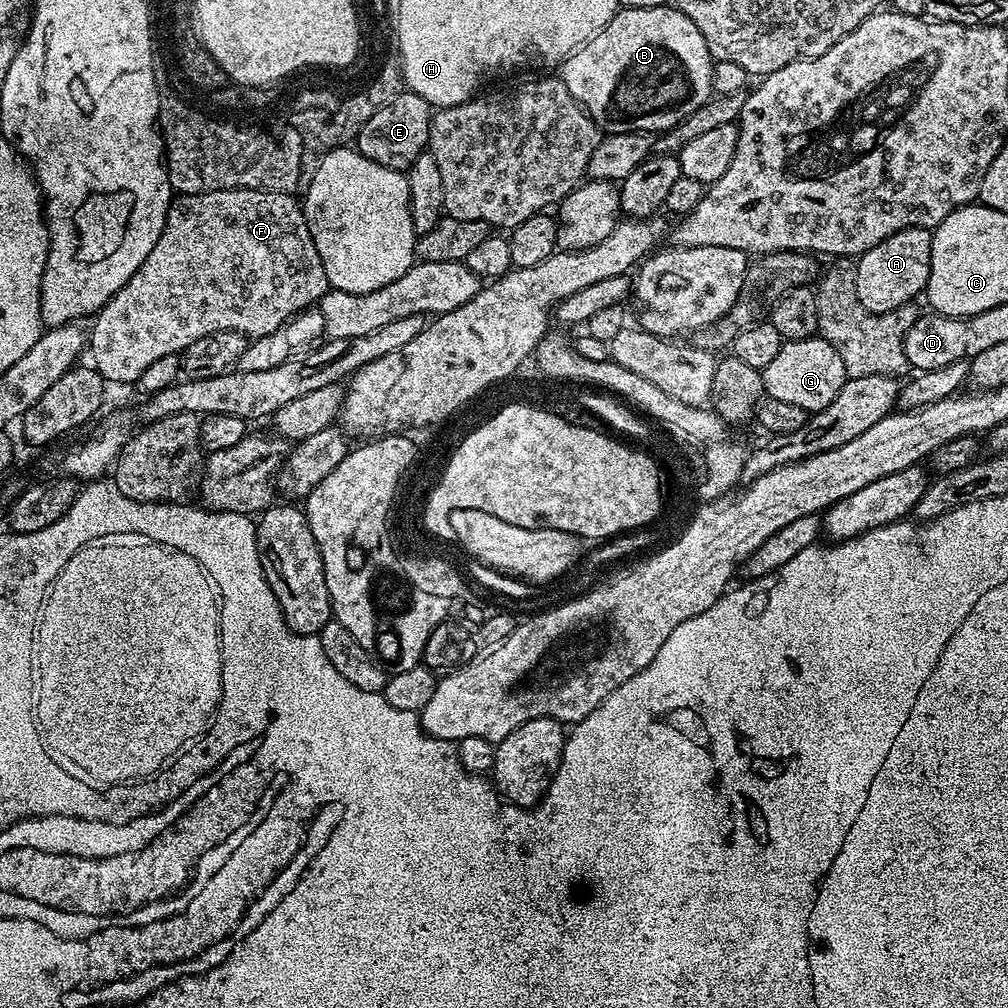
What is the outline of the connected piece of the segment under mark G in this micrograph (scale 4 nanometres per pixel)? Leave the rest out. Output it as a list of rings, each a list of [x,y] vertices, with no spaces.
[[[819,334],[801,340],[785,340],[782,350],[778,350],[770,366],[762,371],[767,398],[779,398],[781,402],[802,406],[802,410],[809,414],[821,412],[830,406],[848,379],[846,366],[842,366],[842,354],[838,354],[838,350],[834,350],[834,346],[830,346],[830,342],[826,342]]]

